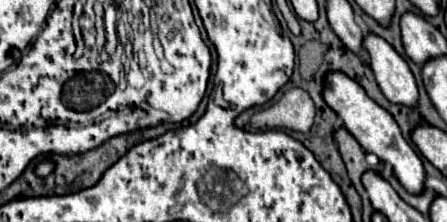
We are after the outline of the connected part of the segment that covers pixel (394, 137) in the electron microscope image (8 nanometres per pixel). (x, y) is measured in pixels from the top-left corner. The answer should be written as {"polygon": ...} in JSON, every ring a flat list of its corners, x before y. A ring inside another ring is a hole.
{"polygon":[[333,71,333,73,327,75,327,85,325,85,323,97,325,97,327,105,343,119,345,129,359,141,359,145,367,153,375,153,381,161,389,163,393,167,393,173,399,179,399,183,411,195,421,195,423,193,423,189,425,189,423,161,411,149,411,145,403,139,401,129,395,123,395,119,391,117,391,113,387,113,385,109,379,109,379,105,375,105,375,101,371,101,367,97,367,93,363,93,363,87,359,83,351,81,345,73,339,73,339,71]]}

